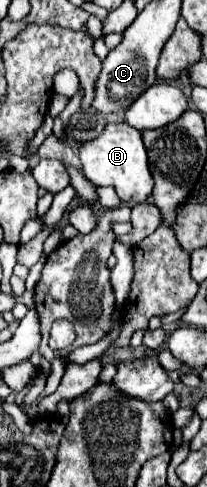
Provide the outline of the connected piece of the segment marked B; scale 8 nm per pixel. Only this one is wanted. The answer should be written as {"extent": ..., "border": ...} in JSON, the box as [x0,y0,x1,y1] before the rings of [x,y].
{"extent":[79,123,153,205],"border":[[[111,123],[103,129],[103,133],[93,139],[85,141],[79,159],[83,163],[83,173],[93,185],[111,185],[117,189],[117,195],[127,205],[137,205],[149,201],[153,193],[153,175],[149,169],[149,155],[141,133],[127,123]]]}

